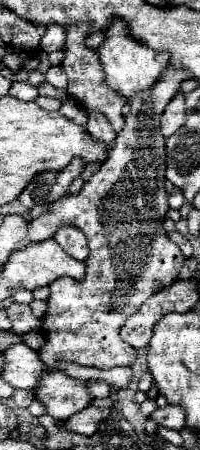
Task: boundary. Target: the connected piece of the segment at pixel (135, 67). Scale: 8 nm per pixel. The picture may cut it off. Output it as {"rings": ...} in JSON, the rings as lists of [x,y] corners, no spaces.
{"rings":[[[115,21],[113,27],[105,33],[105,43],[97,49],[99,59],[103,63],[105,69],[105,81],[107,85],[119,93],[121,97],[125,97],[127,101],[131,101],[139,91],[147,91],[153,87],[155,81],[159,81],[161,73],[169,67],[169,57],[167,53],[159,53],[153,51],[151,47],[133,41],[127,33],[125,33],[125,25],[123,21]]]}

